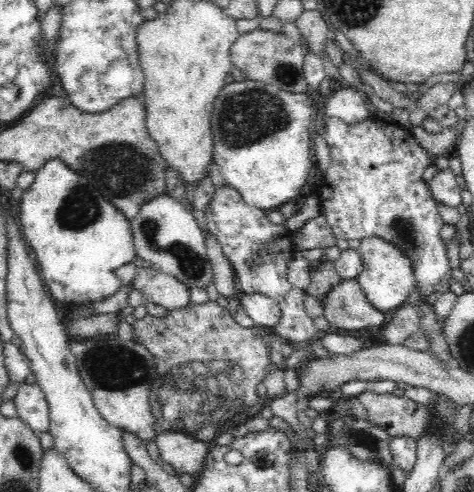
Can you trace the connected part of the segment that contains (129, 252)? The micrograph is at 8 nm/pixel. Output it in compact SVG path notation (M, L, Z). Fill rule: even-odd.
M49 160L35 172L32 187L24 191L17 204L21 234L28 247L36 254L39 272L42 272L45 287L54 301L64 302L68 306L82 306L106 300L118 292L122 282L118 280L116 270L138 258L133 248L131 222L108 199L104 200L100 192L92 190L92 184L84 175L68 168L63 160Z

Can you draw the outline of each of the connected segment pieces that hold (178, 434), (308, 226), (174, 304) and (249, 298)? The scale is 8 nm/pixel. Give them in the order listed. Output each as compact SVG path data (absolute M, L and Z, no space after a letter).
M164 431L156 438L161 462L172 472L200 474L206 468L210 445L184 431Z
M320 215L314 220L308 220L300 233L292 234L293 251L303 252L316 248L328 249L336 246L337 238L327 226L325 218Z
M139 268L131 282L133 288L142 292L144 302L158 304L166 311L184 308L190 303L190 289L186 283L160 269Z
M244 293L238 300L246 315L254 321L255 327L272 327L282 318L278 302L258 293Z

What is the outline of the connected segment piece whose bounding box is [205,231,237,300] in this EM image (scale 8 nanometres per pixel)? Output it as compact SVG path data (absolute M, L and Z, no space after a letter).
M209 231L205 232L207 237L207 254L213 269L213 282L215 283L217 291L231 300L236 295L236 281L237 278L234 274L234 269L232 265L228 263L226 257L224 257L224 252L222 251L222 246L217 242L215 236Z

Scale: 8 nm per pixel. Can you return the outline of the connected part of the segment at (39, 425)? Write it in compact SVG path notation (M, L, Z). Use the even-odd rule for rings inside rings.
M21 383L13 399L17 416L35 433L49 432L49 406L43 390L36 384Z

